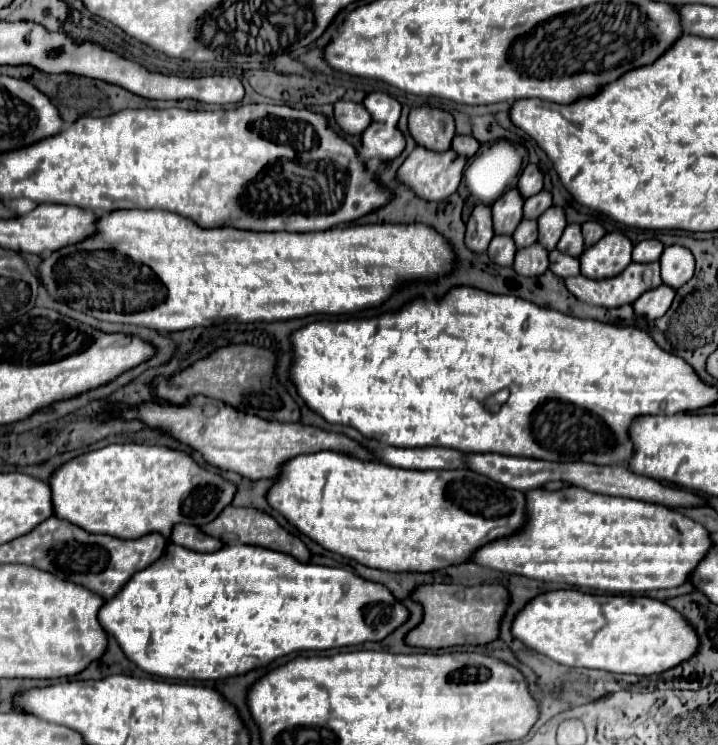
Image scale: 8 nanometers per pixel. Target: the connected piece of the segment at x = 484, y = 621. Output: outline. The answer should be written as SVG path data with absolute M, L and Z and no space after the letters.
M423 585L413 593L425 609L425 621L413 629L405 641L423 649L445 649L455 645L487 645L499 639L499 625L509 605L509 591L503 585Z

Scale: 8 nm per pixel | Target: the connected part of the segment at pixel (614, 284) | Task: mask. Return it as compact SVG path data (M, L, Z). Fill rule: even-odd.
M631 263L623 273L611 279L593 281L583 275L565 279L567 289L585 303L603 307L621 307L633 303L645 291L661 285L659 263ZM647 277L647 283L645 283Z

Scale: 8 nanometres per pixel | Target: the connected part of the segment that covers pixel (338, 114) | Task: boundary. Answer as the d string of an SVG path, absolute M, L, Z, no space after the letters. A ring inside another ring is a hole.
M337 101L335 103L335 121L341 125L343 131L347 131L351 135L359 135L361 131L365 131L365 127L369 127L371 115L361 103Z

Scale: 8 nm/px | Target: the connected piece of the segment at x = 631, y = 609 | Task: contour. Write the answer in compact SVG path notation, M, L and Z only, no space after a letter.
M577 589L549 591L535 597L517 615L511 631L533 651L569 667L631 673L639 677L665 673L693 655L699 639L689 621L667 603L647 595L605 595Z

